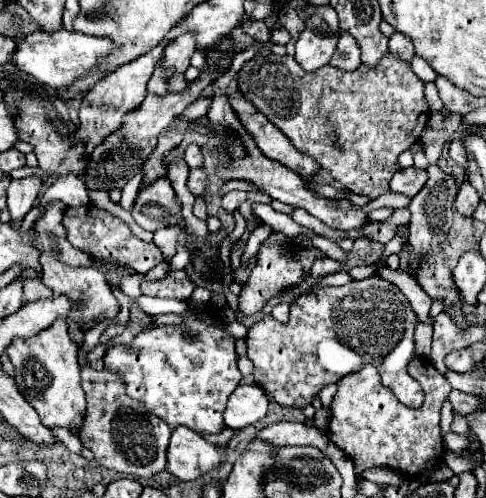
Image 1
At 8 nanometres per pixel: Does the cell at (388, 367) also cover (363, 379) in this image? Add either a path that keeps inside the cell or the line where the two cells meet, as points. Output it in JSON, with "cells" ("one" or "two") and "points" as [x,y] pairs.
{"cells":"two","points":[[337,383],[344,376],[352,374],[352,372],[358,372],[365,365],[372,365],[380,373],[381,383],[389,391],[392,391],[394,395]]}

